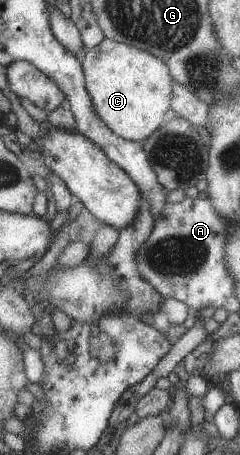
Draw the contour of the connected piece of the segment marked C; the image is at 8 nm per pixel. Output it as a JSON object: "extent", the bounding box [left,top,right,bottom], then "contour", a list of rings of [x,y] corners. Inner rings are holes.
{"extent":[80,38,173,142],"contour":[[[103,38],[96,46],[86,50],[80,63],[93,109],[101,122],[114,134],[129,141],[142,142],[170,114],[169,100],[173,80],[169,75],[168,67],[152,53],[141,51],[132,45]]]}

